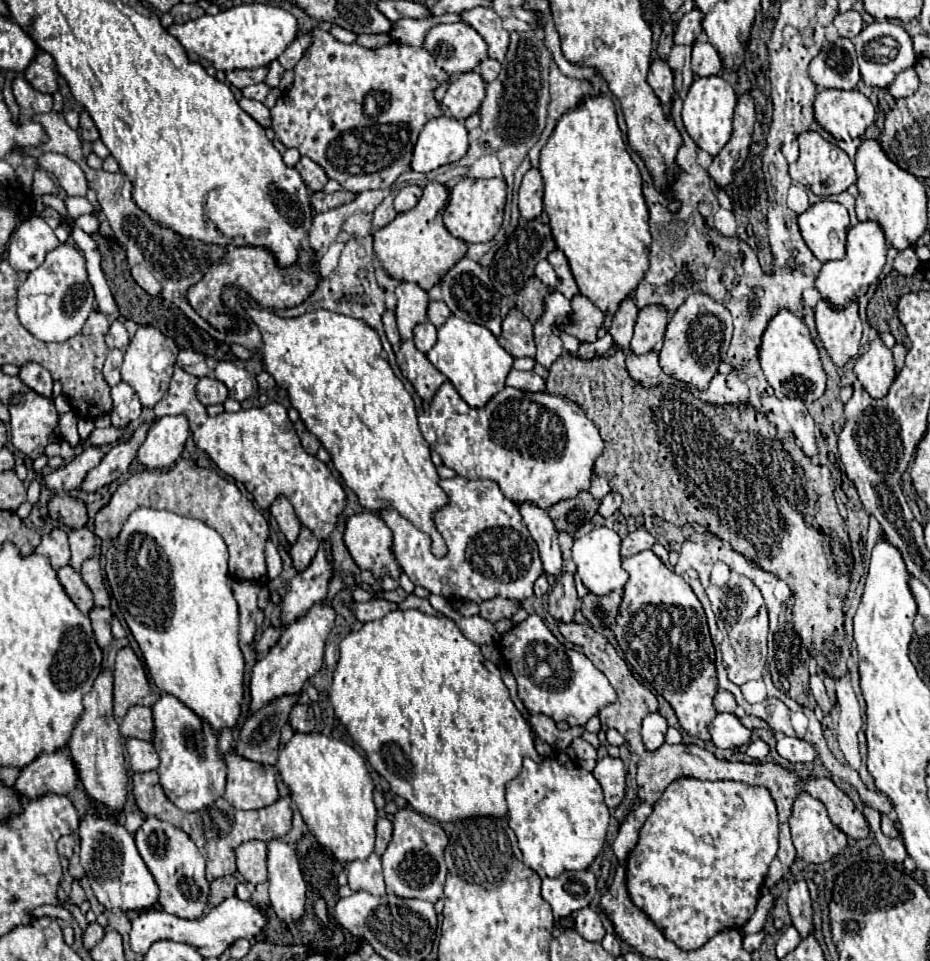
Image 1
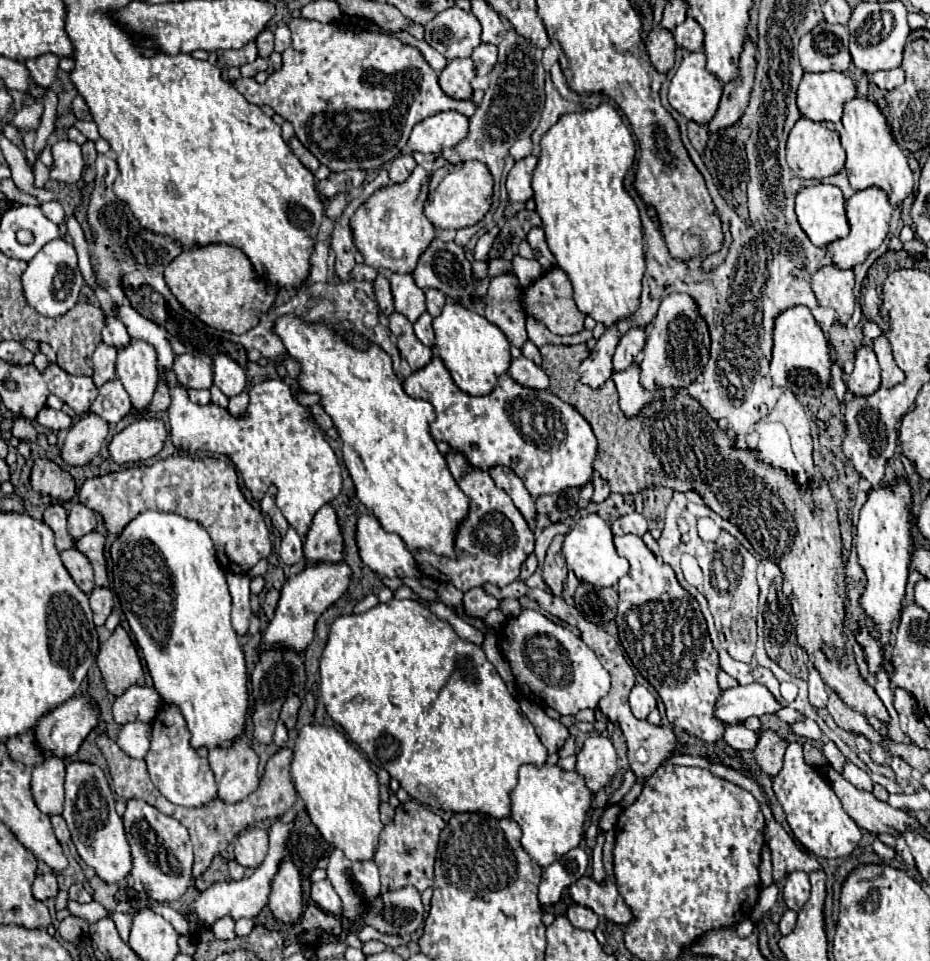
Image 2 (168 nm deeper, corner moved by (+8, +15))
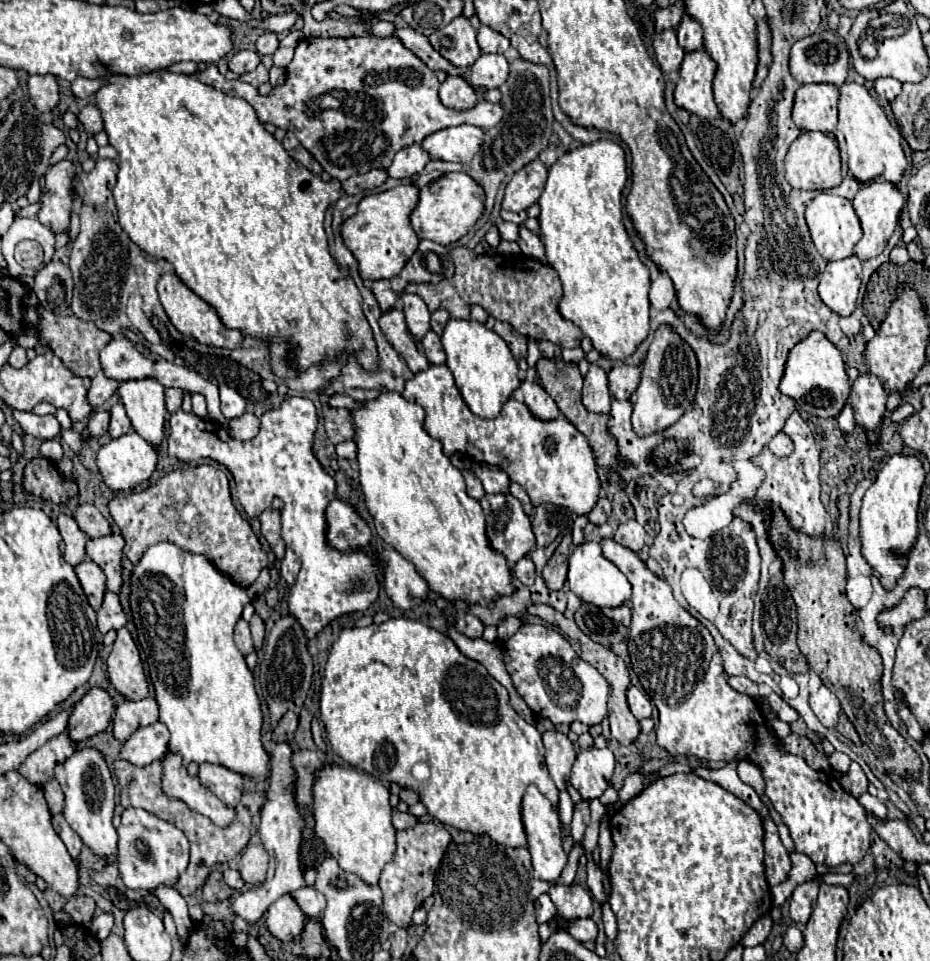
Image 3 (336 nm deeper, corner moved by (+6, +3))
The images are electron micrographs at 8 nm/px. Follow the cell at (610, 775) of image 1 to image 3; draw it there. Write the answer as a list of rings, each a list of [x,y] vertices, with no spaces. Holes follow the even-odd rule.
[[[588,748],[576,756],[570,782],[584,800],[600,798],[614,774],[614,754],[608,748]]]

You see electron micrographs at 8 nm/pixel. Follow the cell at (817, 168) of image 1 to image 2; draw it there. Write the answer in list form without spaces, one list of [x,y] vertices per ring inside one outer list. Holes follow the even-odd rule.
[[[800,118],[794,128],[790,130],[788,142],[786,142],[786,164],[790,170],[802,178],[802,180],[822,180],[828,176],[838,174],[844,168],[844,148],[840,144],[838,132],[828,130],[822,122],[812,122],[808,118]]]

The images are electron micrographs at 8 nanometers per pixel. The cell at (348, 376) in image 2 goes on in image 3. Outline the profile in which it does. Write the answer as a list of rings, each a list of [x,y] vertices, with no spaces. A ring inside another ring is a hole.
[[[380,392],[378,398],[374,400],[360,400],[358,402],[360,406],[350,410],[350,416],[352,416],[352,424],[354,424],[354,442],[356,442],[356,448],[358,448],[358,464],[360,464],[360,488],[362,488],[362,494],[364,494],[364,500],[366,500],[366,508],[374,520],[374,526],[376,526],[376,532],[378,536],[394,550],[398,550],[406,560],[410,560],[416,570],[424,576],[424,580],[428,582],[430,590],[434,590],[436,594],[440,594],[442,598],[446,600],[466,600],[470,604],[480,604],[480,606],[492,606],[492,602],[496,600],[496,596],[504,596],[504,594],[512,594],[514,592],[514,586],[512,586],[512,576],[510,576],[510,570],[506,566],[506,560],[504,556],[500,556],[498,552],[492,552],[492,548],[488,548],[488,538],[486,538],[486,520],[484,520],[484,512],[480,508],[480,504],[470,498],[466,494],[466,484],[464,484],[464,478],[460,474],[458,468],[454,468],[448,460],[448,456],[444,456],[442,452],[442,442],[434,436],[430,436],[424,428],[424,410],[418,406],[418,404],[412,404],[408,400],[402,398],[402,394],[398,392]]]

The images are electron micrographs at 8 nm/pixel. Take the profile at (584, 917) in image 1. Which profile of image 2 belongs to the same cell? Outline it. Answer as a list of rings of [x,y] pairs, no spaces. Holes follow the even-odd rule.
[[[580,904],[568,906],[566,916],[576,928],[582,928],[582,930],[596,930],[596,926],[598,926],[598,916],[590,908],[580,906]]]

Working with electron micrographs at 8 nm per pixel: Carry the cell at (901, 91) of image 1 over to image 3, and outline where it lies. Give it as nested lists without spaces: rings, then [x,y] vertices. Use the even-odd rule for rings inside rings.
[[[878,78],[874,82],[874,88],[876,88],[876,94],[888,102],[892,102],[900,92],[902,92],[902,82],[894,80],[894,78]]]

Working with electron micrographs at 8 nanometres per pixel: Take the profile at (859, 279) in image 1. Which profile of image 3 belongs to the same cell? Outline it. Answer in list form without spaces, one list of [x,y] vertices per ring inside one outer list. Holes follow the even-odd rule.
[[[888,182],[868,184],[868,186],[862,186],[858,190],[856,198],[852,200],[852,206],[854,206],[856,216],[860,218],[860,224],[862,224],[862,230],[864,230],[864,236],[854,246],[852,256],[856,256],[858,260],[868,260],[872,256],[880,256],[882,250],[886,248],[894,228],[898,226],[898,220],[900,220],[900,212],[902,212],[902,206],[904,206],[904,198],[902,198],[900,190],[894,184],[888,184]]]

